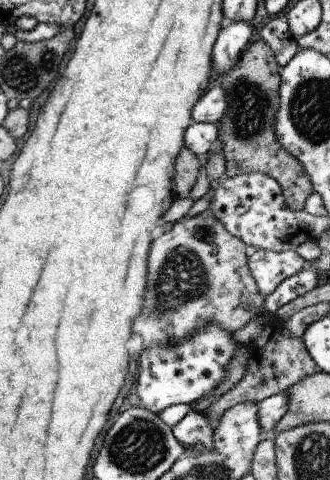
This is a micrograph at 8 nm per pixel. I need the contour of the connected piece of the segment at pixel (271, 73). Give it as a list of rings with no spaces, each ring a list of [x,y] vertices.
[[[258,40],[244,50],[236,65],[226,75],[220,77],[218,83],[225,89],[228,109],[218,123],[224,126],[219,138],[223,141],[226,175],[233,178],[254,172],[266,174],[281,185],[287,208],[302,210],[313,192],[309,175],[293,155],[277,145],[273,130],[279,100],[278,88],[281,84],[278,67],[269,45],[264,40]]]

